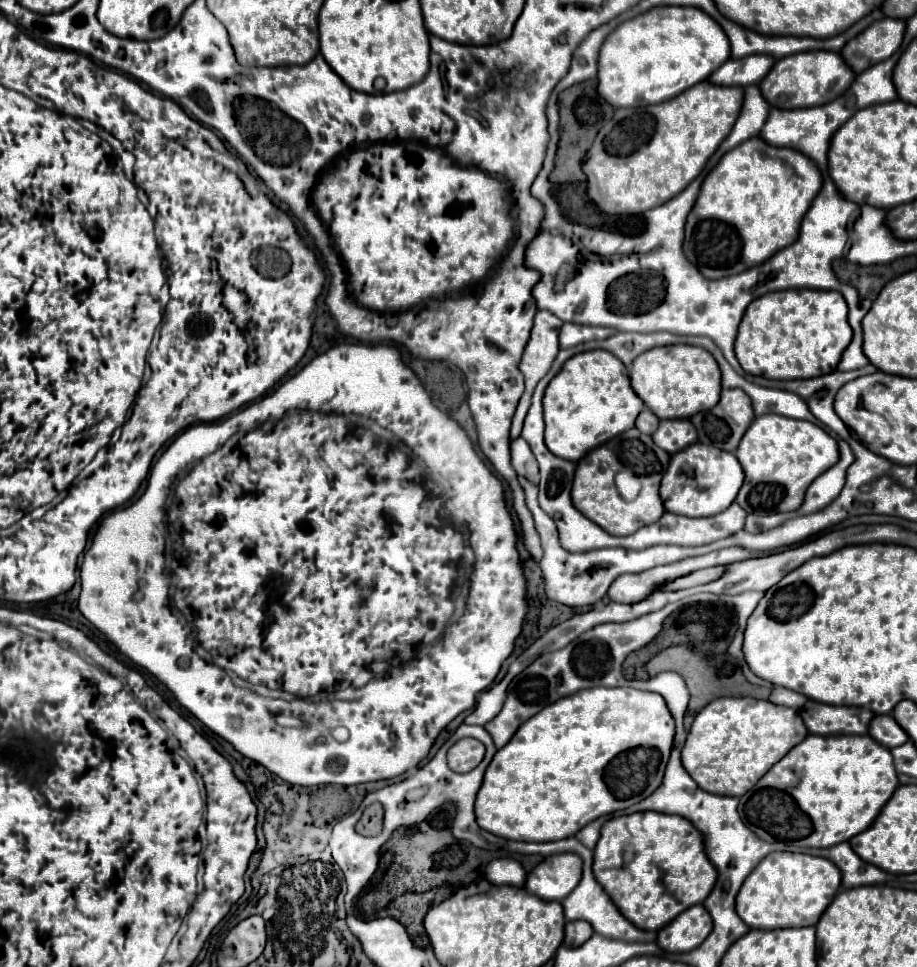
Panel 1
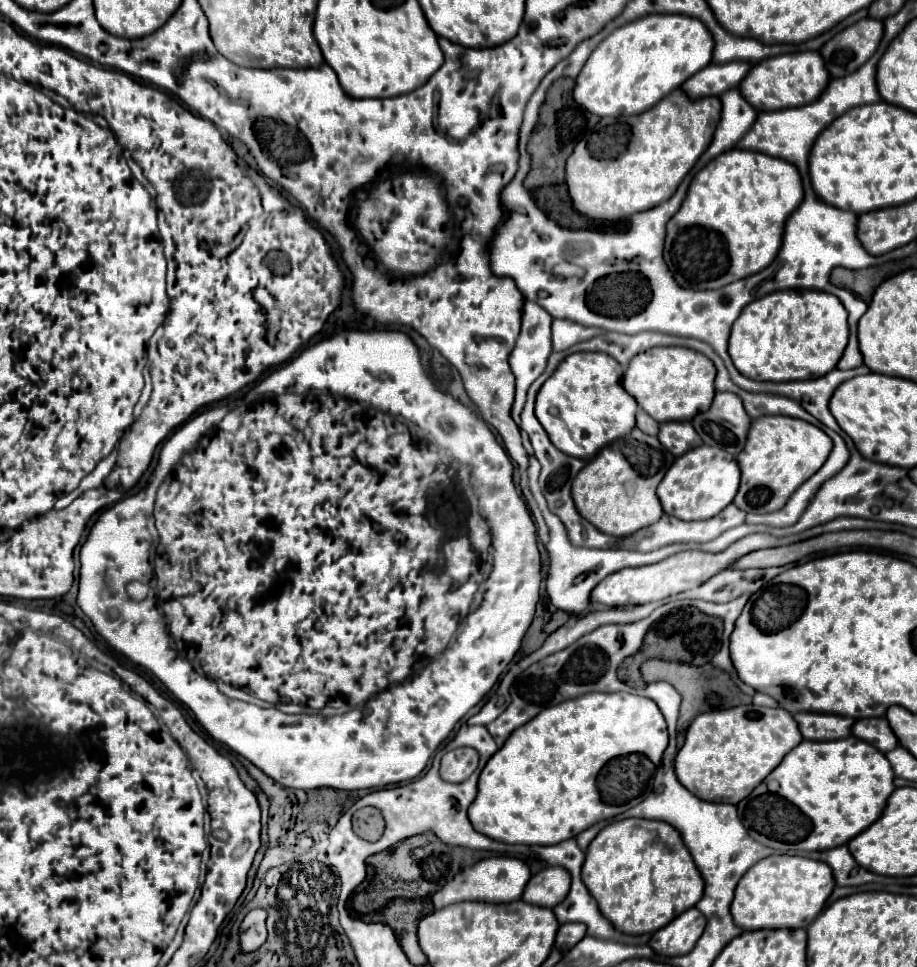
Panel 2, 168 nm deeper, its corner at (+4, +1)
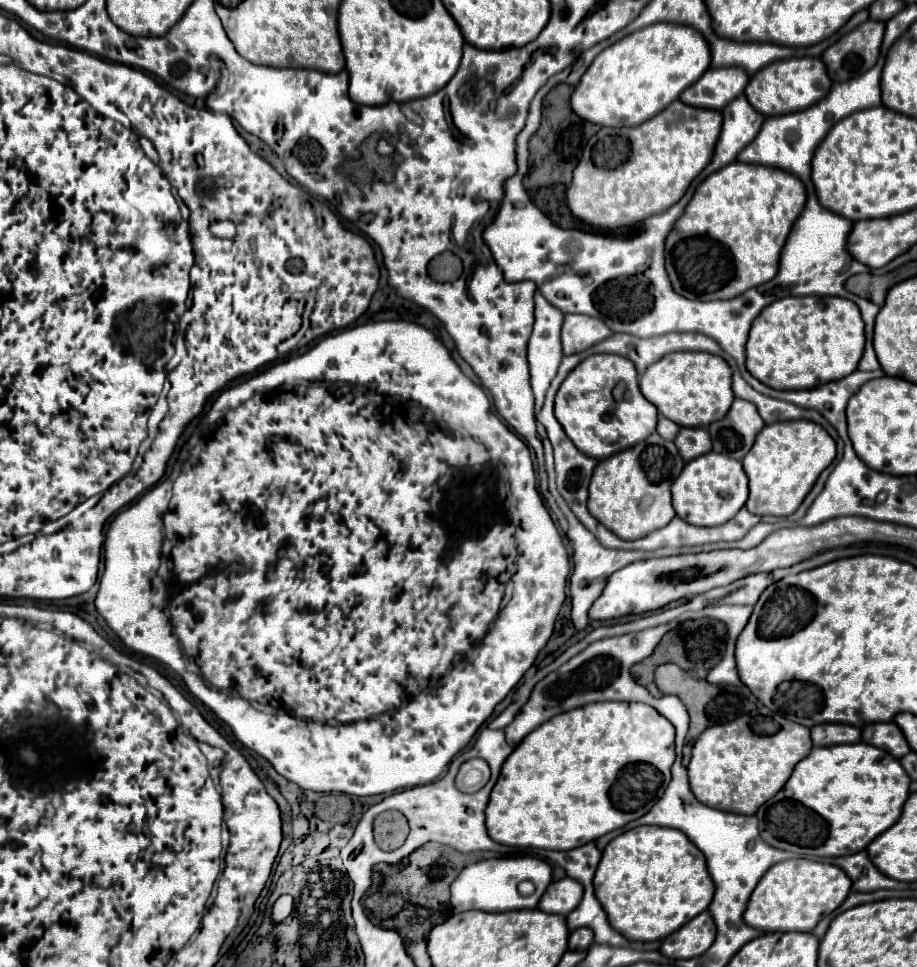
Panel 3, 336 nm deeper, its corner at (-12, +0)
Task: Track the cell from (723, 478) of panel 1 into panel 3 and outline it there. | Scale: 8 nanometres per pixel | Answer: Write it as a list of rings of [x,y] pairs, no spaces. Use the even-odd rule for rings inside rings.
[[[708,452],[684,466],[672,484],[672,506],[678,518],[694,526],[720,526],[736,516],[748,498],[748,478],[742,464],[728,454]]]

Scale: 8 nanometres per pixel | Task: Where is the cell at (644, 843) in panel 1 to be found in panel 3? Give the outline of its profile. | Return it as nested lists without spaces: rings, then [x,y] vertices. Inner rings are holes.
[[[638,826],[616,836],[604,850],[594,874],[596,898],[610,926],[628,940],[654,942],[704,912],[714,896],[704,854],[674,828]]]

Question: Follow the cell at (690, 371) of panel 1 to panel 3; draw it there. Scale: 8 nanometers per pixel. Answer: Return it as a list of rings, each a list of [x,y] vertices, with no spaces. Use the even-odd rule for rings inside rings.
[[[674,352],[652,364],[642,374],[640,392],[662,416],[672,418],[678,426],[708,426],[724,418],[734,402],[732,370],[726,360],[708,352]]]

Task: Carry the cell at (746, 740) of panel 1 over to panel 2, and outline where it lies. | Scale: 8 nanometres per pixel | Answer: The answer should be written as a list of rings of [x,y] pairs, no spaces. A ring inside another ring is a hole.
[[[740,705],[716,713],[700,713],[686,731],[686,743],[676,755],[678,781],[696,797],[736,805],[802,741],[794,717],[786,709]]]

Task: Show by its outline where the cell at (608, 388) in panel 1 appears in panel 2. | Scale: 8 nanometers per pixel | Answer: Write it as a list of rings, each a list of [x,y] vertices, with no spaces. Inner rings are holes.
[[[572,353],[558,365],[536,397],[536,417],[556,449],[588,461],[636,427],[638,405],[622,389],[622,375],[622,365],[604,353]]]

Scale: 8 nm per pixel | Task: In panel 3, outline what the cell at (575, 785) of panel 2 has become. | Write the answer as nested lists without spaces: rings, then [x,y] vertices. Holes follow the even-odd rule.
[[[600,702],[562,712],[530,732],[508,756],[492,788],[486,826],[494,842],[572,850],[644,816],[664,794],[674,762],[674,728],[652,706],[640,702]]]

